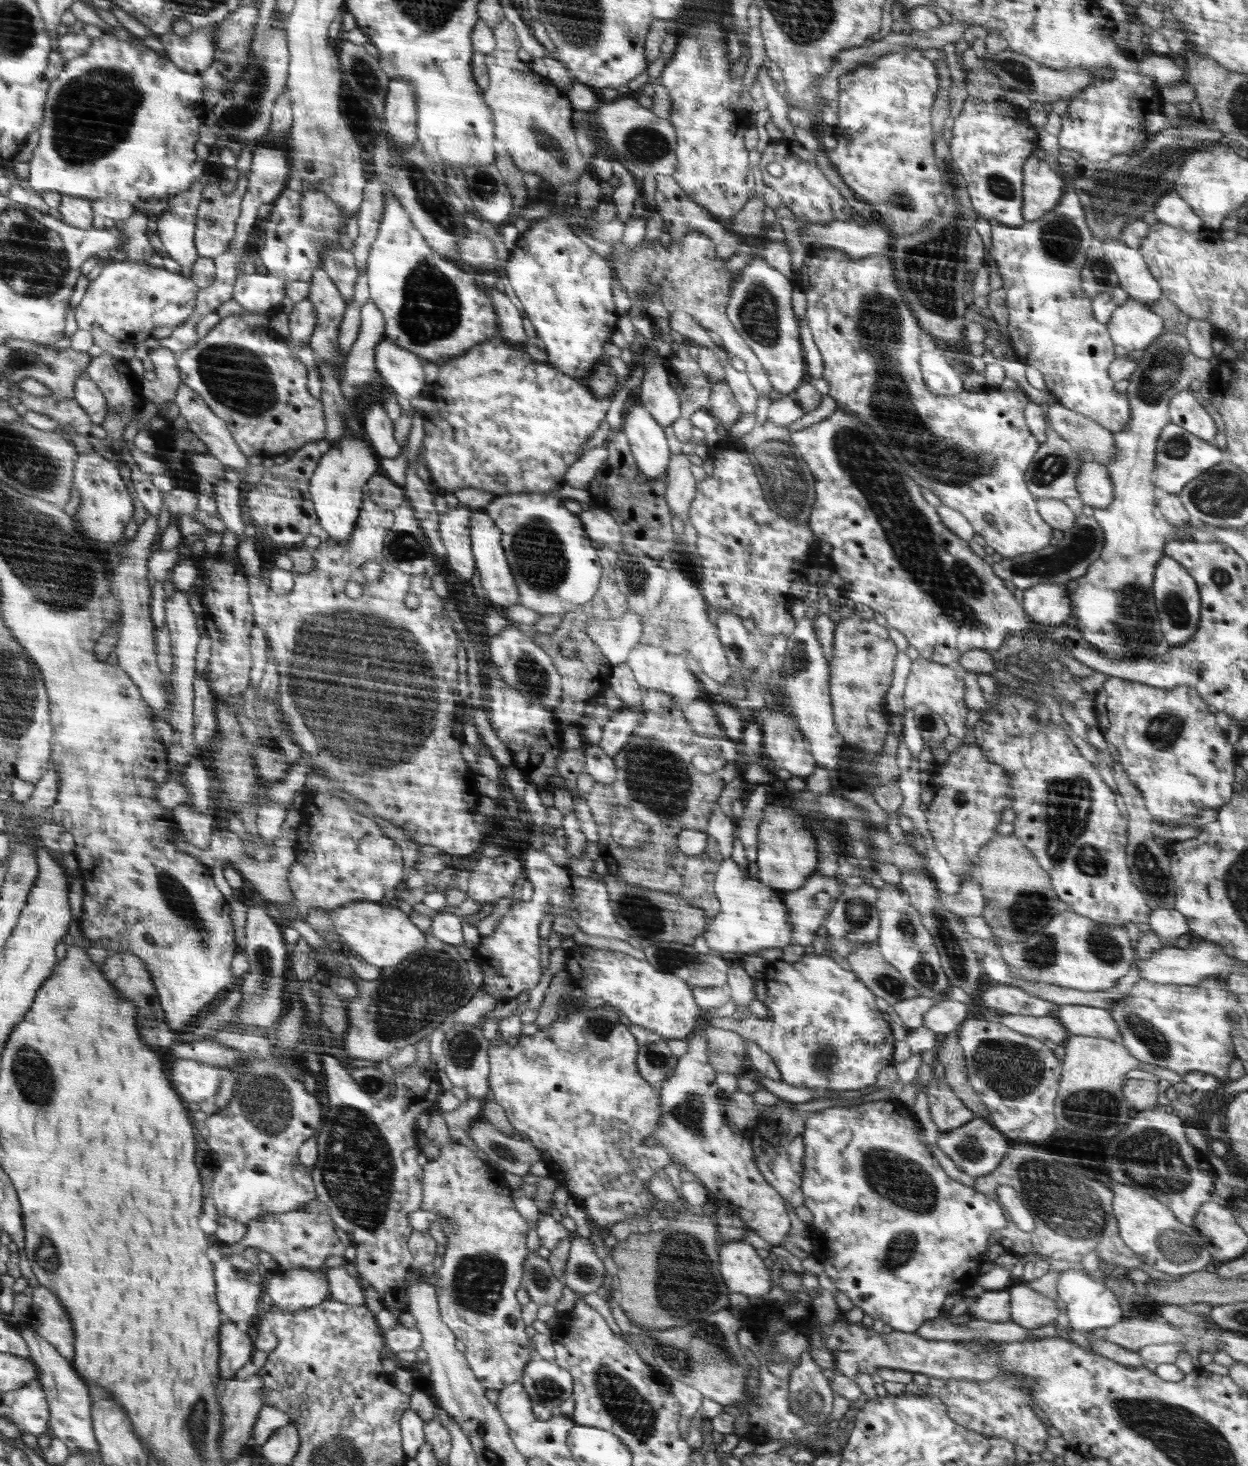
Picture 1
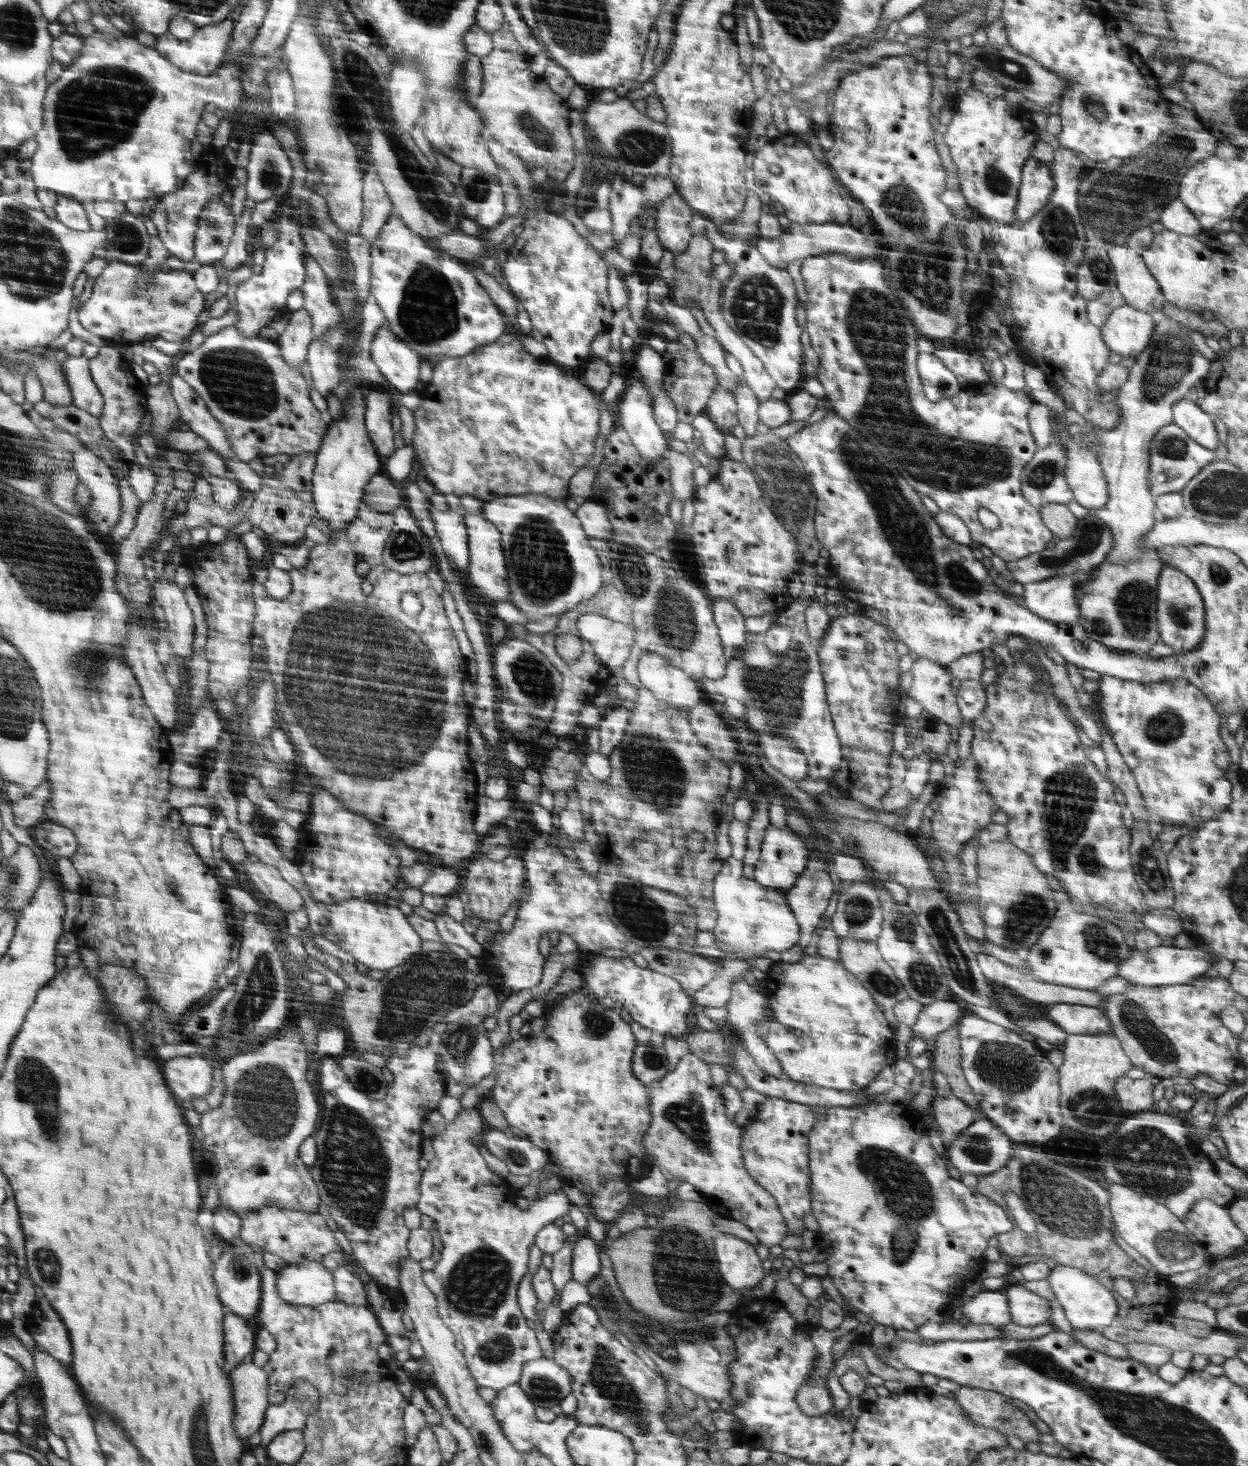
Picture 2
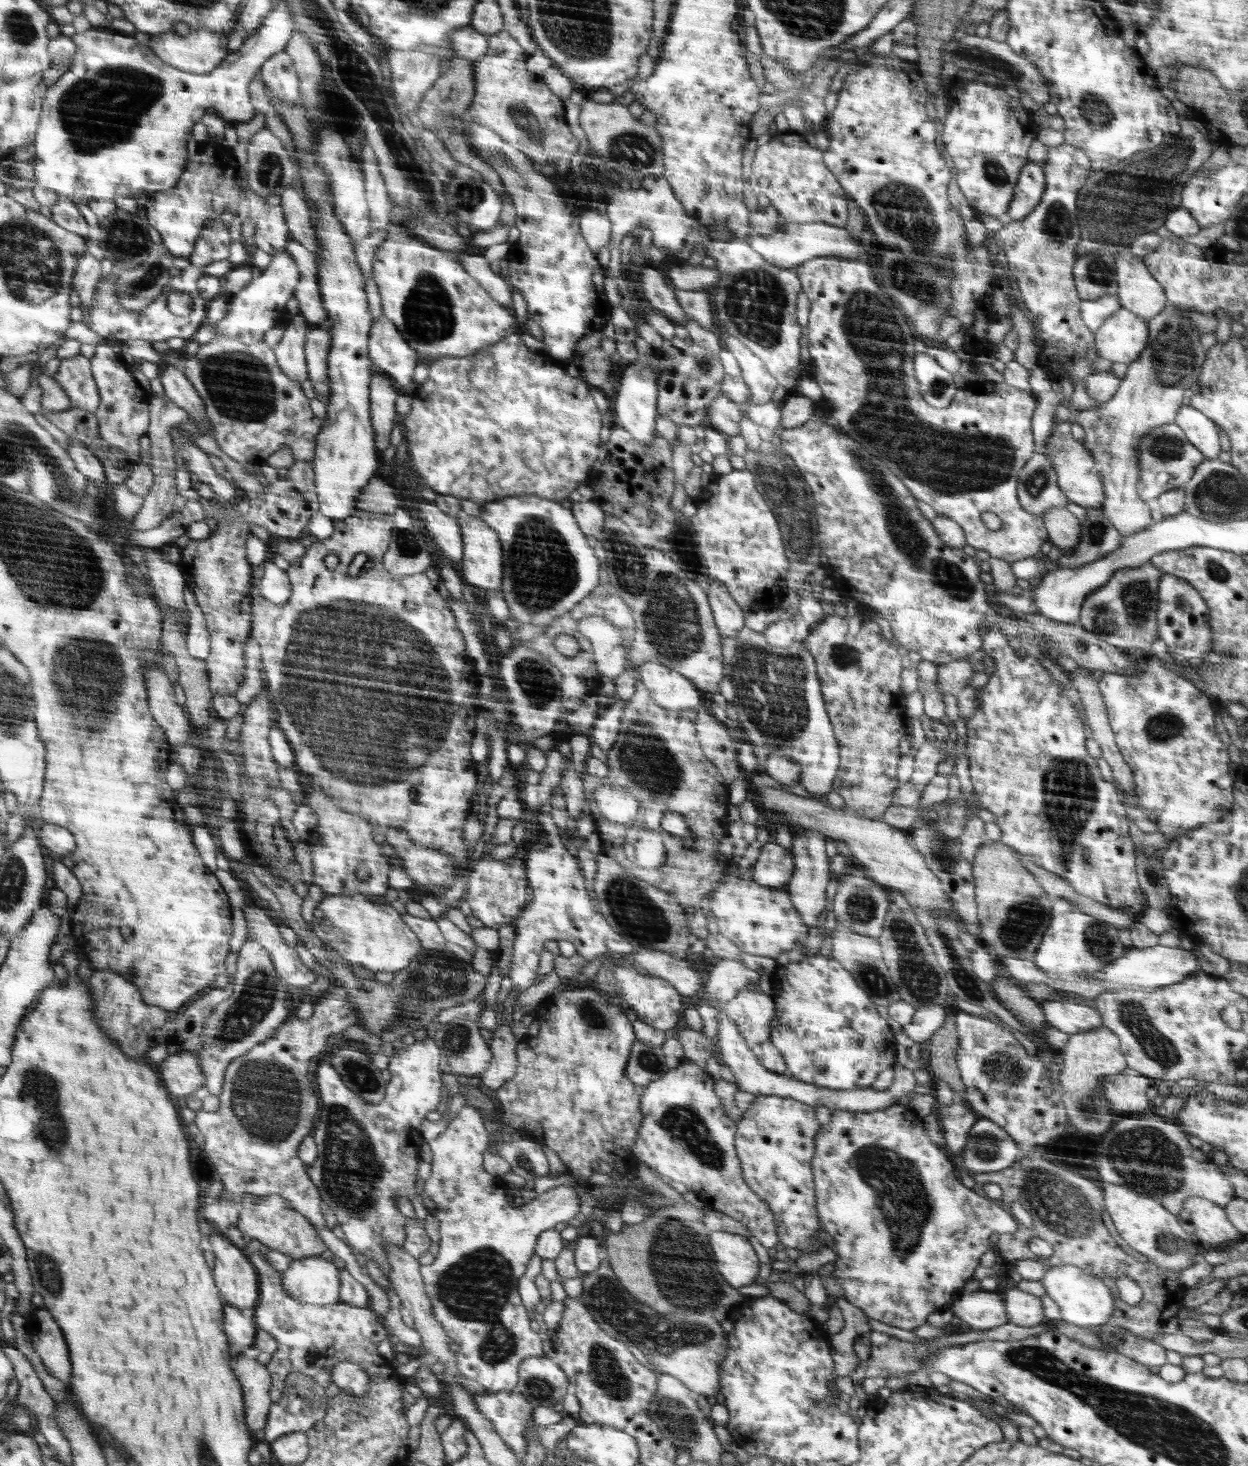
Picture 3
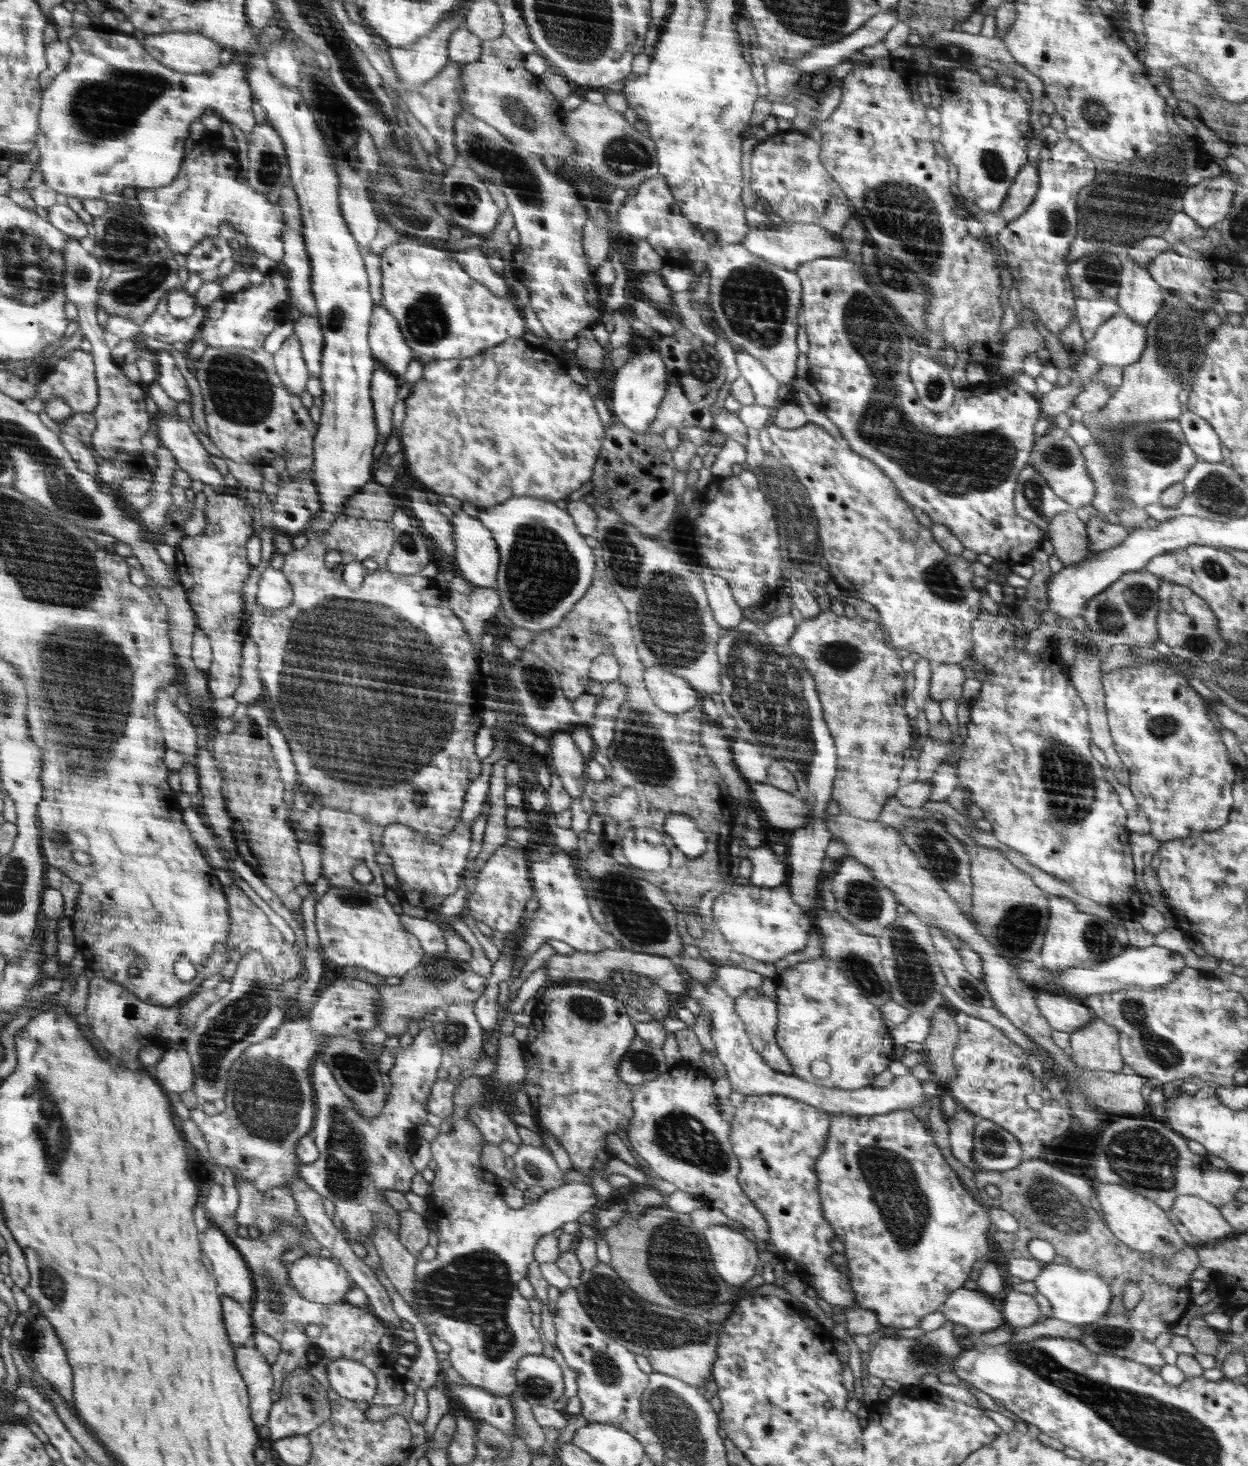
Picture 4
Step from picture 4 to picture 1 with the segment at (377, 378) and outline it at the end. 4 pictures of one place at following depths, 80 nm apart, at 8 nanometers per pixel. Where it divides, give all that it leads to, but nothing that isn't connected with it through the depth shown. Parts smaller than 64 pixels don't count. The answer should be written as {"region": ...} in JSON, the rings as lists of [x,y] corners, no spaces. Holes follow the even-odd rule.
{"region":[[[374,401],[364,422],[365,439],[382,458],[401,455],[400,446],[394,437],[393,422],[384,412],[382,401]]]}

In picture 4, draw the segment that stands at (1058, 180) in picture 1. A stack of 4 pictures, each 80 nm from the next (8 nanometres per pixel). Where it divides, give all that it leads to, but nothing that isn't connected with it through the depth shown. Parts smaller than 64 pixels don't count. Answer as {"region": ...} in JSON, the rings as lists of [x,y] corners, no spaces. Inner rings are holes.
{"region":[[[1026,164],[1012,186],[1008,189],[1007,197],[998,210],[998,215],[1006,222],[1018,218],[1032,204],[1039,187],[1038,169]]]}

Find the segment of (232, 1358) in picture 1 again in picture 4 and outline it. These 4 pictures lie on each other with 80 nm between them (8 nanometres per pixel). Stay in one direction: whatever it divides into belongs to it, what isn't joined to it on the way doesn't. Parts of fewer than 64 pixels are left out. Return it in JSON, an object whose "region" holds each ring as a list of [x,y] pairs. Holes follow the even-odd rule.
{"region":[[[224,1295],[224,1318],[228,1320],[228,1334],[232,1334],[232,1346],[242,1348],[256,1334],[252,1328],[251,1314],[243,1307],[244,1304]]]}

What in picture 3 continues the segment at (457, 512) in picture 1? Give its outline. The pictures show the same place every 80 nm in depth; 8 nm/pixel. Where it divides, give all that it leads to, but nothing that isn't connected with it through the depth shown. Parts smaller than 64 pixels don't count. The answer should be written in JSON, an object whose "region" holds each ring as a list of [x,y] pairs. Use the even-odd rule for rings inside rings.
{"region":[[[420,500],[416,504],[414,515],[423,522],[426,532],[437,548],[442,549],[451,561],[462,562],[463,533],[456,515],[448,515],[439,510],[436,504],[426,500]]]}

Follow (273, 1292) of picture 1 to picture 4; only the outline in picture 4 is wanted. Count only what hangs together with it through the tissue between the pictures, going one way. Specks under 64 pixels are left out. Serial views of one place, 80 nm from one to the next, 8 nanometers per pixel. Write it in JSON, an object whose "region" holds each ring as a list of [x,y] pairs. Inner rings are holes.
{"region":[[[304,1255],[289,1268],[289,1279],[305,1299],[320,1304],[345,1302],[355,1280],[348,1270],[333,1258]]]}

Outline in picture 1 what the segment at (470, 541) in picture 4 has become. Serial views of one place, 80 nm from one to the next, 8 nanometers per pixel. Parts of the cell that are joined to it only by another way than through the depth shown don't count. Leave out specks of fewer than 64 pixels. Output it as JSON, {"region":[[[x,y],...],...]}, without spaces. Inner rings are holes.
{"region":[[[486,508],[471,516],[471,551],[475,558],[475,569],[480,576],[480,584],[485,596],[503,607],[518,605],[521,601],[513,570],[508,562],[506,551],[502,545],[502,531],[495,525],[495,520],[488,515]]]}

